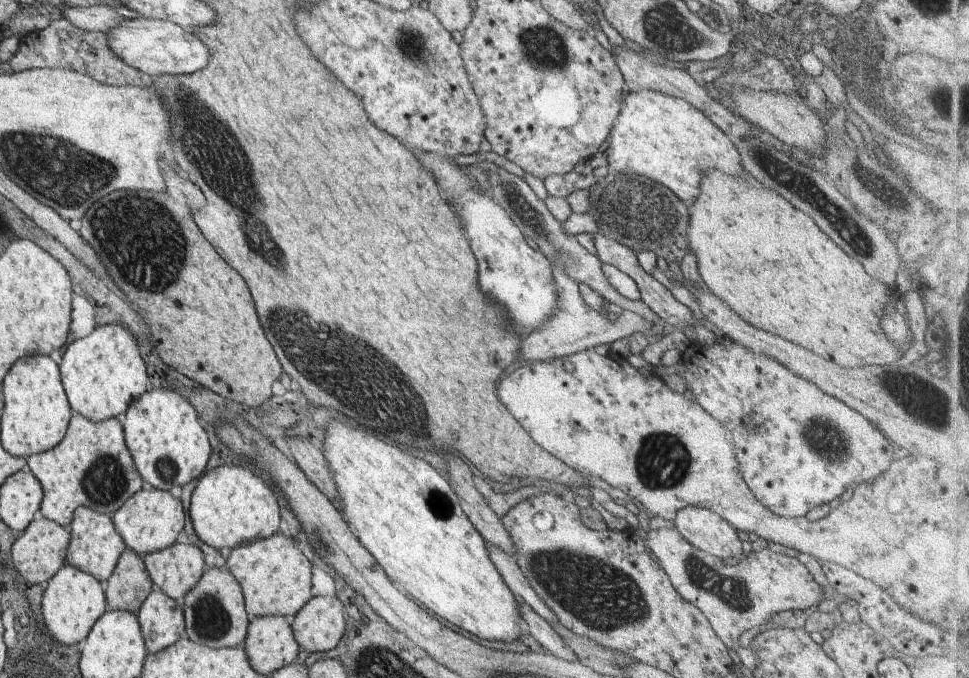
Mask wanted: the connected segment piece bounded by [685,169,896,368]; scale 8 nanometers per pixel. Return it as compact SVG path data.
M708 169L701 176L702 188L698 200L692 204L692 214L690 214L690 224L686 230L687 246L690 252L694 253L698 263L699 274L706 283L705 288L714 293L721 301L724 301L741 319L744 319L749 325L757 329L765 330L774 336L782 337L787 341L800 345L820 355L822 358L830 359L834 363L846 367L856 368L860 366L870 366L870 364L890 364L894 356L894 343L883 333L881 328L881 318L890 305L888 296L888 286L880 284L874 280L867 272L864 272L862 264L844 254L840 246L836 246L820 228L818 224L806 216L804 212L796 210L788 200L780 198L780 194L772 192L766 186L760 186L756 182L744 180L744 178L734 178L734 175L726 174L718 169Z

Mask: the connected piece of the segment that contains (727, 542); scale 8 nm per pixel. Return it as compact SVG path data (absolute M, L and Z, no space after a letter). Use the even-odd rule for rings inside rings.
M684 507L675 516L674 523L690 544L724 561L743 553L737 530L713 510Z

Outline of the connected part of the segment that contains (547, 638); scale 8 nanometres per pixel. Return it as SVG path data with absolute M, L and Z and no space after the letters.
M518 600L519 616L528 623L530 634L536 642L539 642L545 650L550 651L554 656L576 661L577 656L574 651L564 642L564 640L550 627L547 620L544 620L534 609L530 608L529 604Z

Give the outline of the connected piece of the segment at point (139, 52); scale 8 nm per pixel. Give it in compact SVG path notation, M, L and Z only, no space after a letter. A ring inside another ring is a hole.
M124 18L118 26L104 32L111 51L128 66L141 70L149 80L160 75L195 73L207 65L209 50L190 30L160 19Z

